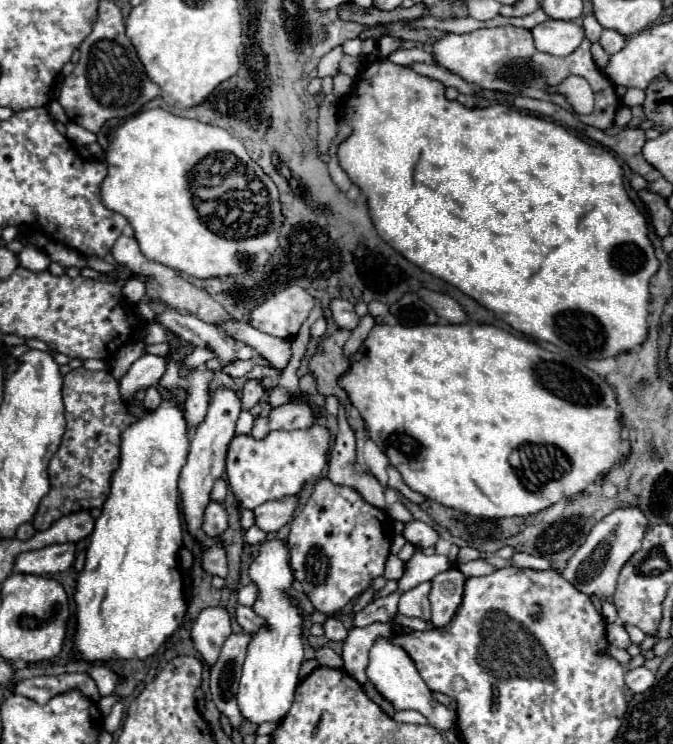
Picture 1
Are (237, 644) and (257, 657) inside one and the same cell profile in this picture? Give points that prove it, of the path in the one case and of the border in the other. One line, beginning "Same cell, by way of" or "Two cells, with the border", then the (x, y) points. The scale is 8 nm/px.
Two cells, with the border (243, 720), (242, 713), (237, 705), (237, 691), (244, 662), (248, 655), (250, 640), (252, 640), (252, 633)

